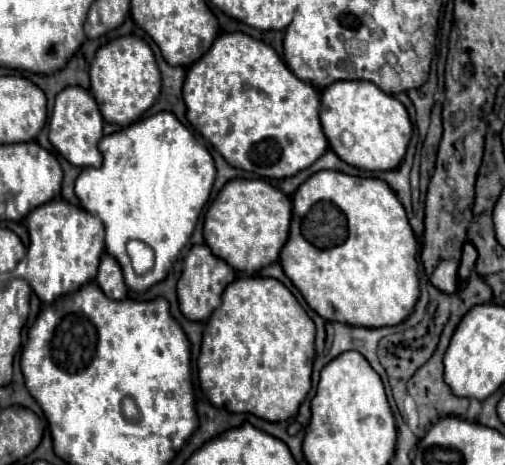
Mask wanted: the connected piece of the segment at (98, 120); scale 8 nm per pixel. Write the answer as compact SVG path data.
M65 87L55 97L53 115L49 121L49 141L59 151L63 159L67 159L75 167L99 167L101 153L97 151L97 143L103 137L103 117L93 95L81 87Z

